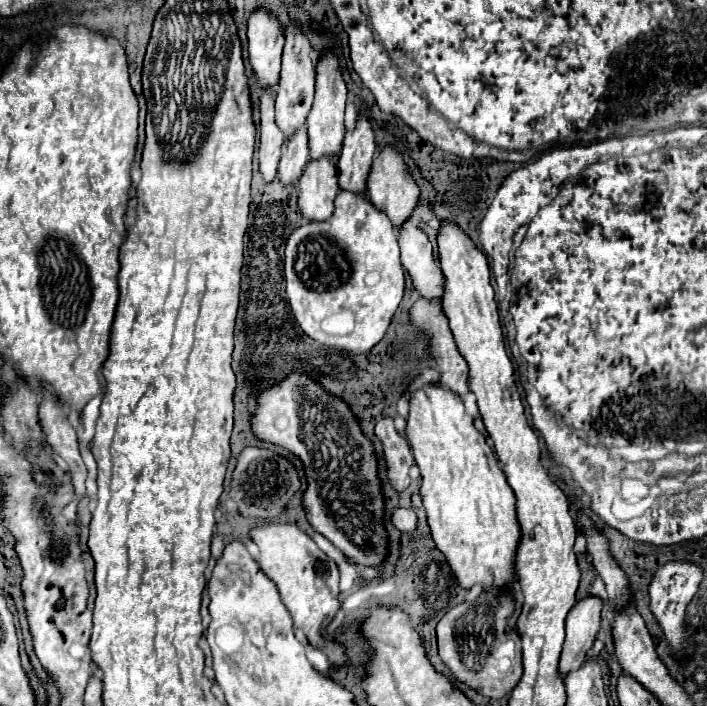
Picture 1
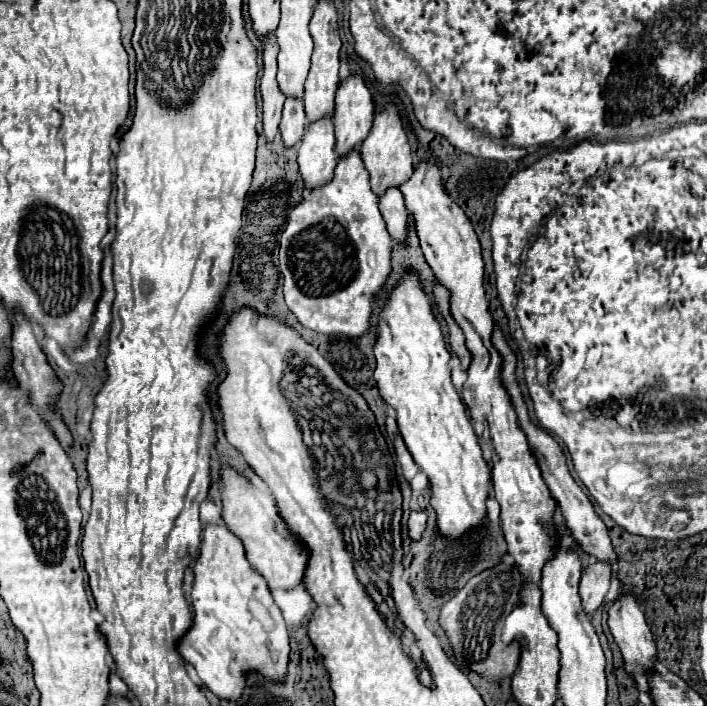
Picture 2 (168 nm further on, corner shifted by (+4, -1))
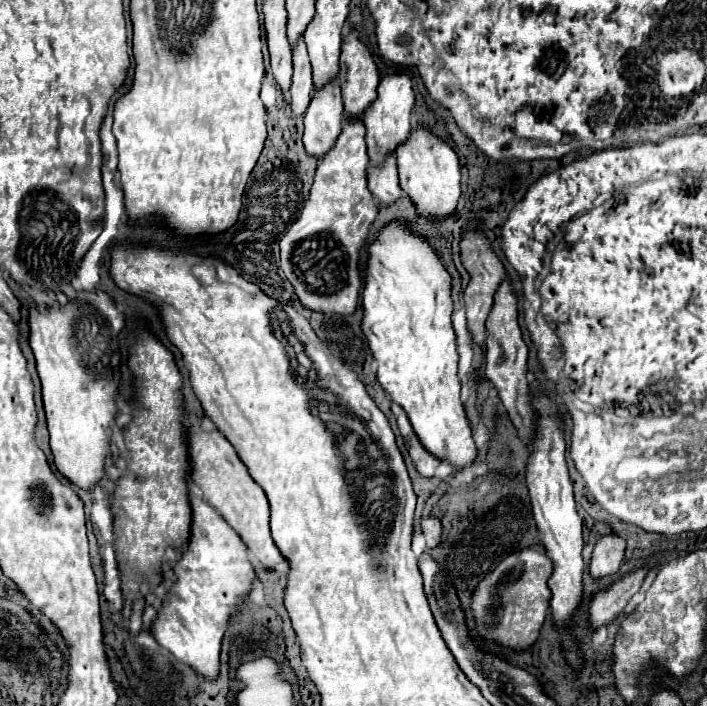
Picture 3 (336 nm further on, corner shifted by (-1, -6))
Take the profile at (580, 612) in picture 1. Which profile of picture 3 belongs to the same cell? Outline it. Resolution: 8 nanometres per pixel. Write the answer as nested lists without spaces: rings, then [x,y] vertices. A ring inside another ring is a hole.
[[[617,533],[601,535],[591,553],[591,563],[589,563],[591,575],[605,577],[617,573],[623,555],[625,555],[625,539],[621,539]]]

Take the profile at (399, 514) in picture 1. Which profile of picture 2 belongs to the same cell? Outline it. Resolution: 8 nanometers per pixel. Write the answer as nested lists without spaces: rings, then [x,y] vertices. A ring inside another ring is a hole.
[[[412,512],[408,518],[408,536],[412,540],[418,540],[426,526],[426,512]]]

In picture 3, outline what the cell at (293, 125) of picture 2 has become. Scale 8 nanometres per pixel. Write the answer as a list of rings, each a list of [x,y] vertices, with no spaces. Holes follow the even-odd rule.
[[[301,37],[301,41],[297,41],[297,45],[293,47],[293,83],[291,83],[291,89],[289,89],[291,109],[293,109],[295,117],[305,113],[305,109],[309,105],[311,91],[313,91],[311,63],[309,63],[305,41]]]

